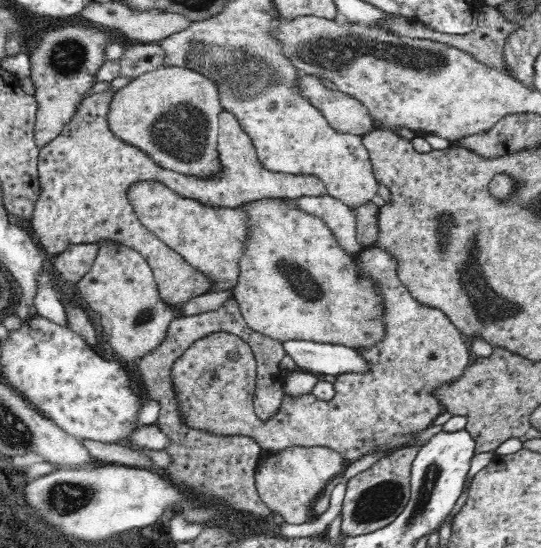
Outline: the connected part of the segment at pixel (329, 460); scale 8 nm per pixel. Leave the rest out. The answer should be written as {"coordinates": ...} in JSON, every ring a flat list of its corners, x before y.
{"coordinates":[[294,447,280,455,261,454,255,475,255,484,262,501,274,513,280,513,288,525,296,527,311,520,311,507,326,483,346,469,346,460,340,452,326,447]]}

